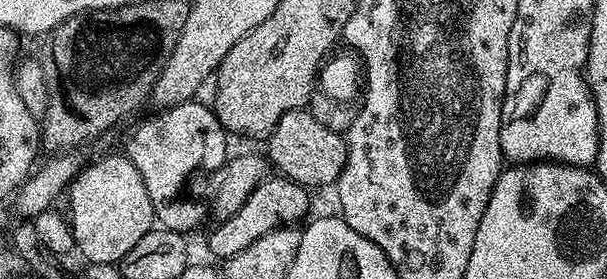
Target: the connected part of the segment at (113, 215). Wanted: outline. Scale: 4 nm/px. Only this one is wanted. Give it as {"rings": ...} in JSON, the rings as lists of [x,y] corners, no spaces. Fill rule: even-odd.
{"rings":[[[118,154],[98,158],[91,166],[83,165],[68,187],[68,221],[77,253],[82,253],[87,263],[121,263],[128,251],[156,226],[152,200],[148,200],[148,188],[144,188],[136,164]]]}

